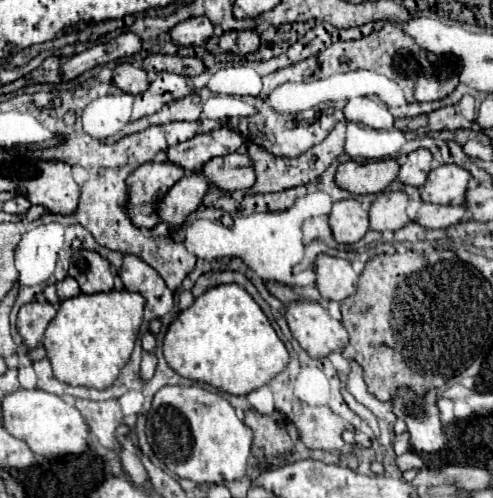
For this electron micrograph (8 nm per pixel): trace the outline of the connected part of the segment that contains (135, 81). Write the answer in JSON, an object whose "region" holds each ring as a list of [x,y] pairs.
{"region":[[[122,62],[114,68],[114,84],[130,94],[140,94],[148,90],[148,72],[140,66],[134,66],[130,62]]]}

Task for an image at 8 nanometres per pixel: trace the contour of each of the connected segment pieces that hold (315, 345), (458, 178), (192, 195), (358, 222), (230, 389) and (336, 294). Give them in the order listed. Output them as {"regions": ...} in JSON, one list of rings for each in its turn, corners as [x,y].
{"regions":[[[[296,300],[286,306],[286,320],[290,326],[292,336],[300,342],[300,346],[312,356],[312,358],[322,358],[328,356],[330,352],[340,352],[348,344],[348,332],[346,328],[328,314],[326,308],[322,308],[318,302],[312,300]]],[[[456,164],[436,166],[428,174],[426,184],[422,186],[422,200],[434,204],[448,204],[448,206],[464,204],[470,180],[472,174],[462,166]]],[[[184,174],[160,202],[160,218],[166,220],[172,228],[178,228],[186,220],[186,216],[202,204],[208,188],[210,182],[202,174]]],[[[354,198],[334,202],[330,212],[330,228],[340,244],[354,244],[370,230],[368,210],[364,210]]],[[[222,284],[198,296],[190,308],[172,320],[162,344],[168,366],[180,376],[236,396],[268,386],[290,360],[266,314],[238,284]]],[[[320,254],[316,258],[316,286],[322,298],[342,302],[356,292],[358,274],[352,270],[350,260],[334,258],[330,254]]]]}

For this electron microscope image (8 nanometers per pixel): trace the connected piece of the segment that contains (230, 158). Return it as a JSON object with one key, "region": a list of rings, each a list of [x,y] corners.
{"region":[[[234,152],[212,158],[204,164],[202,174],[220,190],[226,192],[248,190],[256,182],[256,172],[252,168],[252,160],[248,152]]]}

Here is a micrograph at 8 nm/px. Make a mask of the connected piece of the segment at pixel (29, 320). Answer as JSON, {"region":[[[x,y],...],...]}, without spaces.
{"region":[[[34,300],[20,308],[16,326],[28,348],[34,348],[44,340],[44,332],[54,316],[56,308],[44,300]]]}

